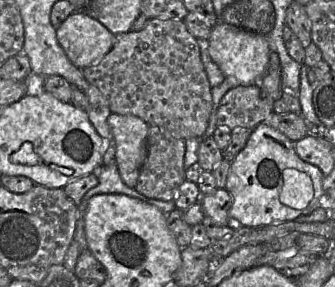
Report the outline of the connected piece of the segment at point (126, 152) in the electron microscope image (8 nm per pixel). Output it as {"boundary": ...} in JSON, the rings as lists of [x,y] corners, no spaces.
{"boundary":[[[112,112],[107,122],[115,145],[119,175],[125,185],[134,188],[147,155],[149,125],[137,116]]]}

